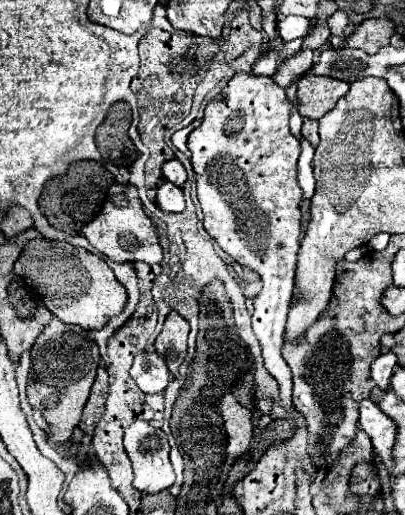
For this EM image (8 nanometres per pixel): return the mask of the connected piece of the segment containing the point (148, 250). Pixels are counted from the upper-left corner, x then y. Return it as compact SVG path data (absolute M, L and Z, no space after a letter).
M114 184L108 190L106 202L100 214L82 228L88 242L114 262L148 262L158 264L162 260L162 248L158 244L156 228L142 210L138 190L132 184Z

